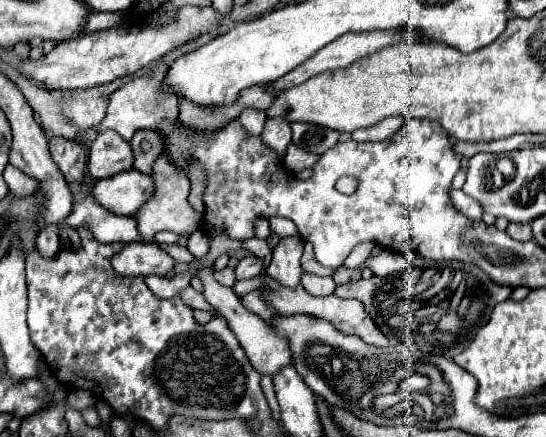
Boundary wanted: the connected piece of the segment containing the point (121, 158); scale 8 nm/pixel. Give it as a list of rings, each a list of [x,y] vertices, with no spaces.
[[[117,132],[99,134],[89,146],[87,166],[93,178],[111,178],[133,168],[133,150]]]

